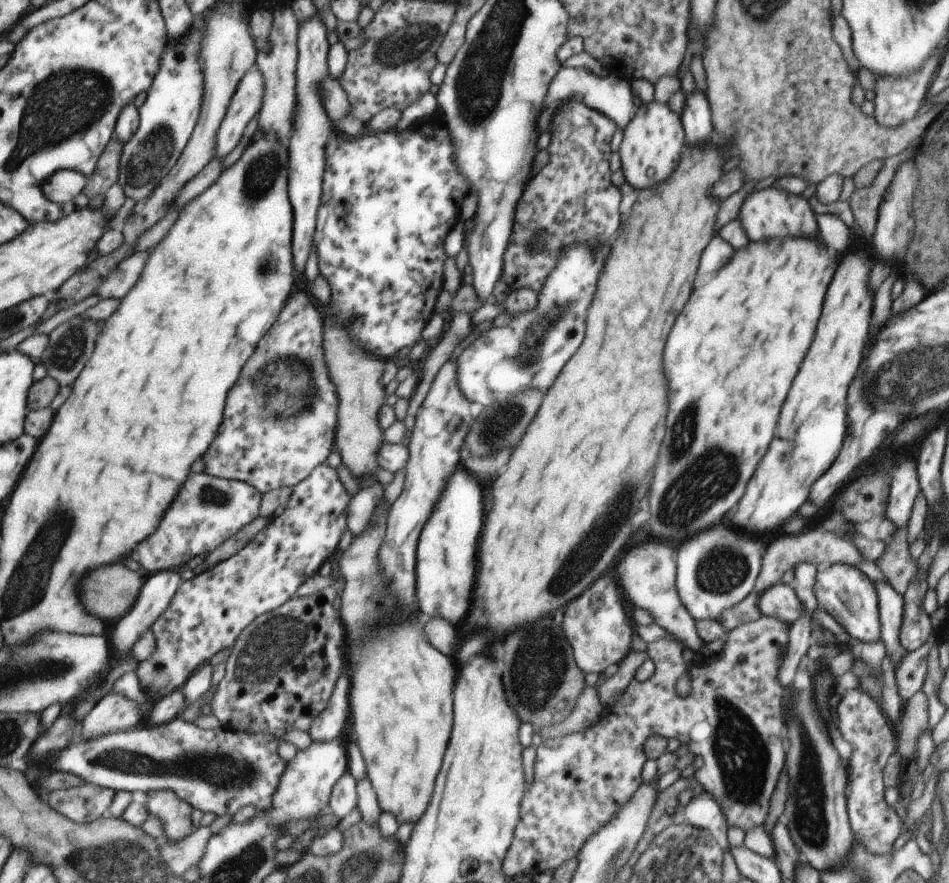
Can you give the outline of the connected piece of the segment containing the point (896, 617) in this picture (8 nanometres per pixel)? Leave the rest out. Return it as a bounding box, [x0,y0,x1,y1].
[873,582,904,670]

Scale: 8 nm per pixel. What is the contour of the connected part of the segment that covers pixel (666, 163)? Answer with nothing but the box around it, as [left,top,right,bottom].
[617,99,683,188]

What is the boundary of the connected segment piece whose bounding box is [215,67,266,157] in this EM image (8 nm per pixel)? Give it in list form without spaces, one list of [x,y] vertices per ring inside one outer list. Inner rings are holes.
[[[255,67],[239,83],[238,91],[231,99],[226,120],[218,134],[218,148],[215,157],[224,157],[235,150],[241,142],[249,122],[260,114],[266,93],[265,75]]]

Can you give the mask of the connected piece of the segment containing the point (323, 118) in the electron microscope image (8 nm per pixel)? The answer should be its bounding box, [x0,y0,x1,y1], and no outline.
[289,14,335,270]

